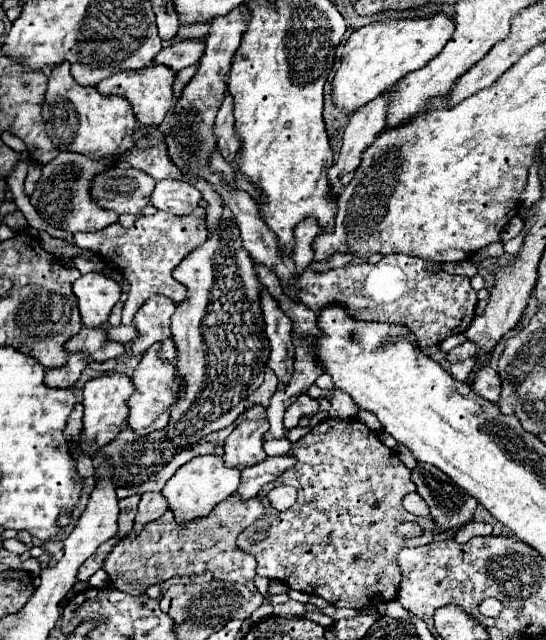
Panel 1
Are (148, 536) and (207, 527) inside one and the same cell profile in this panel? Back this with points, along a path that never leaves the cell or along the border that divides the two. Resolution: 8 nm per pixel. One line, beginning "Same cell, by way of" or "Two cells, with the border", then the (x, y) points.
Same cell, by way of (154, 547)

